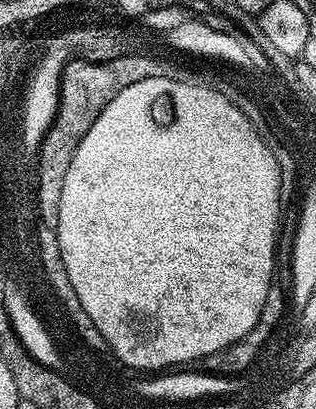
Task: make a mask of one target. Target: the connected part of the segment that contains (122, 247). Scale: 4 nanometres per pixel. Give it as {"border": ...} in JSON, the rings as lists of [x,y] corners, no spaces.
{"border":[[[151,77],[150,79],[135,81],[135,85],[127,85],[127,89],[119,92],[107,105],[107,109],[103,109],[103,113],[99,113],[99,117],[95,121],[95,125],[91,125],[87,137],[83,137],[83,141],[79,141],[79,149],[75,149],[75,157],[71,161],[71,169],[67,169],[67,181],[63,181],[63,193],[59,201],[57,237],[59,249],[62,253],[63,265],[66,267],[67,277],[71,281],[71,285],[74,286],[75,294],[79,297],[79,302],[83,305],[87,317],[93,322],[93,327],[97,335],[100,336],[100,338],[104,340],[104,343],[108,345],[109,349],[113,351],[114,357],[138,373],[157,373],[162,369],[177,369],[182,366],[180,363],[189,363],[192,359],[203,359],[203,361],[205,361],[208,360],[210,356],[219,354],[229,346],[247,337],[247,335],[255,329],[256,323],[260,319],[260,314],[263,313],[268,290],[271,289],[271,285],[275,281],[276,243],[271,230],[271,220],[276,217],[280,211],[280,169],[277,164],[277,159],[273,156],[271,148],[264,143],[260,133],[253,128],[251,121],[247,121],[244,113],[241,112],[231,100],[228,100],[226,96],[220,95],[211,85],[205,84],[204,87],[201,83],[189,82],[190,81],[186,81],[185,79]]]}

